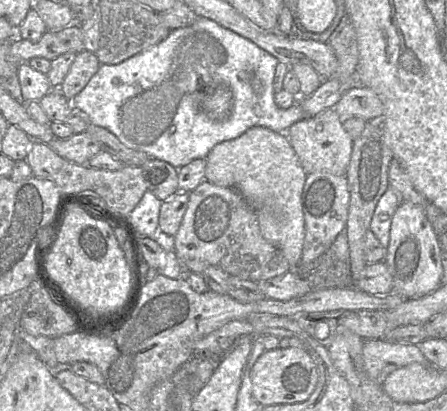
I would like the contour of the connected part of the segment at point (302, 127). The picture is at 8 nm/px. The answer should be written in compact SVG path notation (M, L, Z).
M334 108L295 122L286 135L307 174L327 172L337 176L346 175L351 158L353 140L344 130L341 119Z

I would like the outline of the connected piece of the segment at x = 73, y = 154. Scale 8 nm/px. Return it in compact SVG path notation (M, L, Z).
M84 131L66 139L54 138L49 145L59 156L75 164L87 164L90 158L101 151L101 146Z

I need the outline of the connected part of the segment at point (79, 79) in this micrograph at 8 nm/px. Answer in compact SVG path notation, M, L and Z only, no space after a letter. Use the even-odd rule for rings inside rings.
M87 50L78 53L60 86L60 92L67 99L76 96L98 71L100 65L95 53Z

